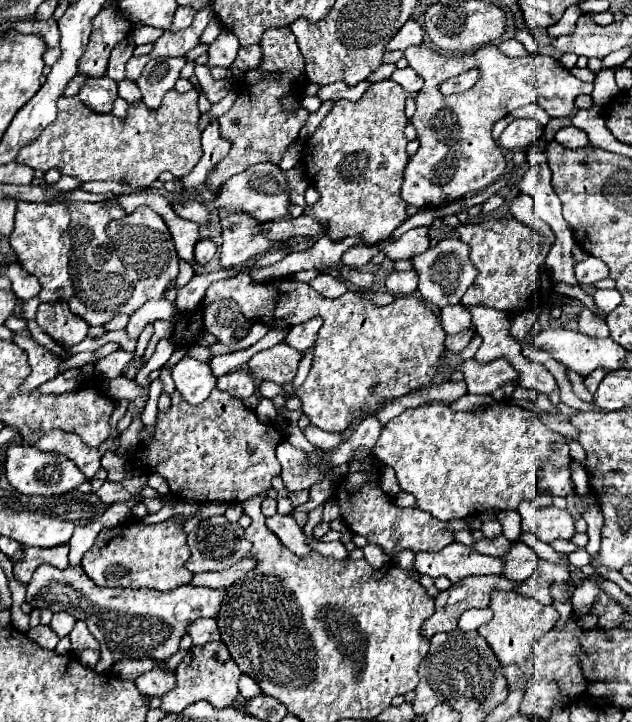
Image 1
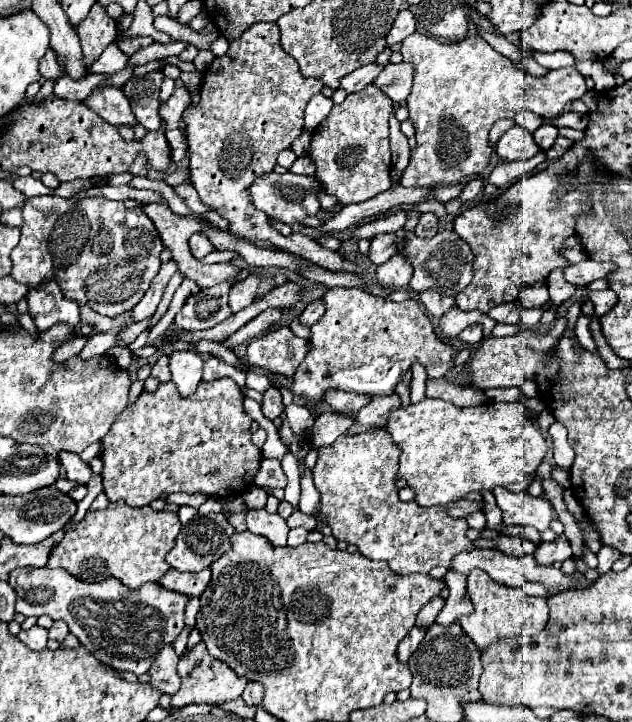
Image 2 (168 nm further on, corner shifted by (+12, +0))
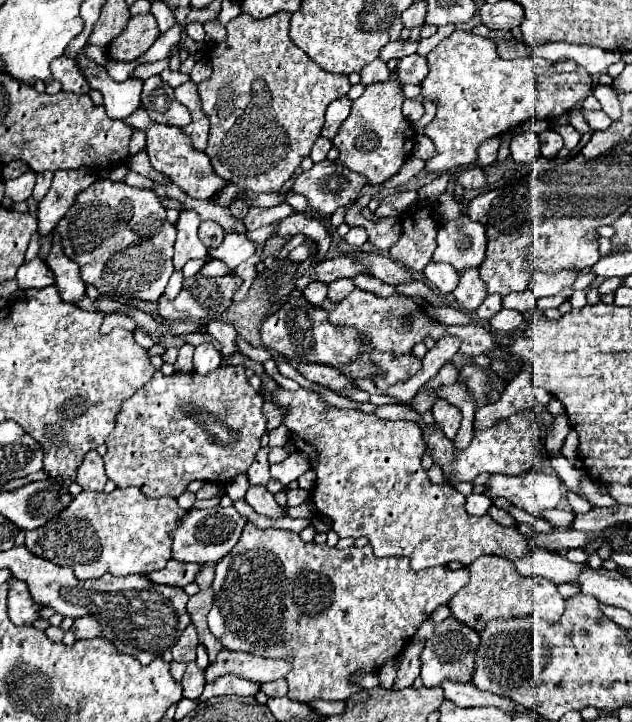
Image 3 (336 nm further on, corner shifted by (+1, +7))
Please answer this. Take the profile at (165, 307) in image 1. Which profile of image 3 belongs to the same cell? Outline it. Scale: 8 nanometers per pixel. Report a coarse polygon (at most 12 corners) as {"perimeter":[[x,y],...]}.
{"perimeter":[[191,209],[179,211],[173,265],[207,255],[197,237],[201,219]]}

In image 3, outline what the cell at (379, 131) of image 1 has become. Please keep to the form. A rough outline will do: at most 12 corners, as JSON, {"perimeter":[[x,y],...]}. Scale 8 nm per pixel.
{"perimeter":[[397,69],[353,101],[333,145],[371,185],[393,177],[417,135]]}

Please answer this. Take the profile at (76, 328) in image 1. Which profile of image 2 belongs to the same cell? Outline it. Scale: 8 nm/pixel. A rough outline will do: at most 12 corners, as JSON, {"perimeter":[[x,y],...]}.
{"perimeter":[[54,280],[28,292],[28,314],[40,332],[76,328],[80,310]]}

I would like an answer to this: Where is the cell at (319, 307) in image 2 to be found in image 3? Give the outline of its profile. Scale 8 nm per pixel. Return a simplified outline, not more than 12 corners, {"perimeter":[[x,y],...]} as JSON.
{"perimeter":[[353,279],[329,283],[329,299],[341,301],[355,291]]}

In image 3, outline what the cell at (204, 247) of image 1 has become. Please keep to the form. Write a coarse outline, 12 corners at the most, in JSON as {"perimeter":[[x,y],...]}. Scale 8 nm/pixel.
{"perimeter":[[201,221],[199,239],[205,247],[217,247],[225,231],[213,221]]}

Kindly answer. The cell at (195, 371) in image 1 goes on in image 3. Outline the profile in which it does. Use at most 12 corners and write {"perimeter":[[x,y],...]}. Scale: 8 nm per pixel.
{"perimeter":[[213,343],[195,347],[193,369],[209,373],[221,363],[221,353]]}

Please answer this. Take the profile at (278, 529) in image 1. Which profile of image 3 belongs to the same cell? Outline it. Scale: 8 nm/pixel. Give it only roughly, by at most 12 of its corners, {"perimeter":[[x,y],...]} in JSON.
{"perimeter":[[253,485],[245,501],[261,515],[283,517],[265,485]]}

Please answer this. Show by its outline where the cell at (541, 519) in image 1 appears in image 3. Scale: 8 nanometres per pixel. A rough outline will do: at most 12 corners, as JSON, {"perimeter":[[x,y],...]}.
{"perimeter":[[553,471],[491,475],[489,499],[505,497],[541,517],[557,507],[561,479]]}

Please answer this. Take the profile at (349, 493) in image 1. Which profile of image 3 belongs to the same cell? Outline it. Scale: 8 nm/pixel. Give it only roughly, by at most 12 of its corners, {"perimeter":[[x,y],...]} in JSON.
{"perimeter":[[277,387],[311,501],[415,571],[531,553],[429,481],[417,423]]}

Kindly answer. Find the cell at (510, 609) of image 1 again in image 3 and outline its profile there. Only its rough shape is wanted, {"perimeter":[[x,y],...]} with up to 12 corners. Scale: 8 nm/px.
{"perimeter":[[505,557],[467,565],[469,583],[447,607],[475,631],[495,617],[555,623],[565,599]]}

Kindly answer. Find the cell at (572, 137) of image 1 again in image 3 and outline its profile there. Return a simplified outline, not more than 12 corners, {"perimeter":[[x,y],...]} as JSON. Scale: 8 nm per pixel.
{"perimeter":[[555,131],[539,135],[545,159],[557,157],[563,149],[563,139]]}

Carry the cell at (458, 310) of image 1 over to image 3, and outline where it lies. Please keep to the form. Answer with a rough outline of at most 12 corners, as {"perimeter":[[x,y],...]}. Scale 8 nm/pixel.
{"perimeter":[[431,261],[425,267],[427,281],[449,295],[459,273],[447,263]]}

